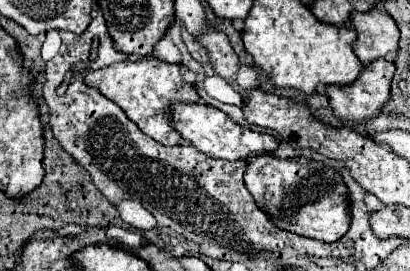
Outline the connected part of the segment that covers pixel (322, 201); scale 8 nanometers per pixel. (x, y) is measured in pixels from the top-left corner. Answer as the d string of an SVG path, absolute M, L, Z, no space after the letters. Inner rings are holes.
M270 154L256 156L244 174L246 188L270 220L288 232L322 242L340 240L350 226L350 200L342 176L316 160L280 160ZM282 216L282 220L278 220Z

